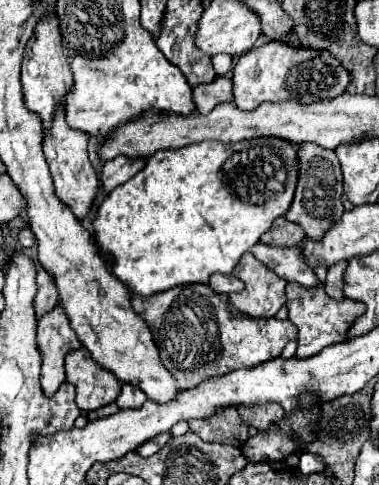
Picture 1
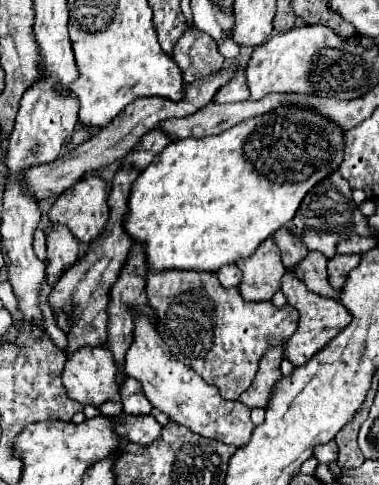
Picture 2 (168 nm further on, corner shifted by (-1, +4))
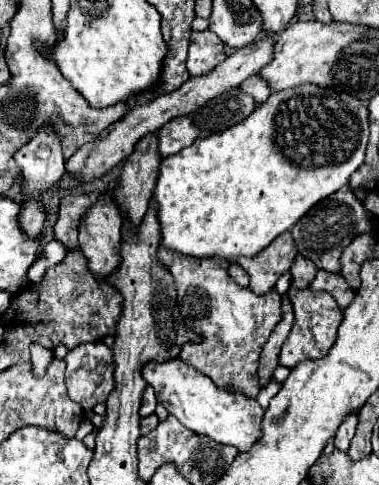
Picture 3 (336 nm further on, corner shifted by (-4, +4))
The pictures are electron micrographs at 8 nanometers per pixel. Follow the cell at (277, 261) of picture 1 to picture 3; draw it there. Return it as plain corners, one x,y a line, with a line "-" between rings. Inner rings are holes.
318,271
316,279
310,283
310,289
312,291
326,291
330,293
338,307
344,311
352,299
354,299
354,291
350,289
350,285
344,281
342,275
334,275
334,273
328,273
328,271

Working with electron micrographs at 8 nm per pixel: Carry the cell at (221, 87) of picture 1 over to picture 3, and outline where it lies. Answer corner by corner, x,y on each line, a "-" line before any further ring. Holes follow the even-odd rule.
253,75
246,79
240,89
248,95
252,95
256,99
256,103
264,103
270,95
270,87
268,87
268,81
264,81
260,75

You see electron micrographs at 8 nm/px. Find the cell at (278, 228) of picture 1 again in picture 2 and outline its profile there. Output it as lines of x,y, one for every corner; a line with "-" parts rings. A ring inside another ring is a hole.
287,227
285,229
279,229
273,235
273,241
277,241
277,247
281,251
283,265
287,269
291,269
295,263
299,263
307,255
307,249
305,249
303,241
299,237
293,237
293,233
289,233

